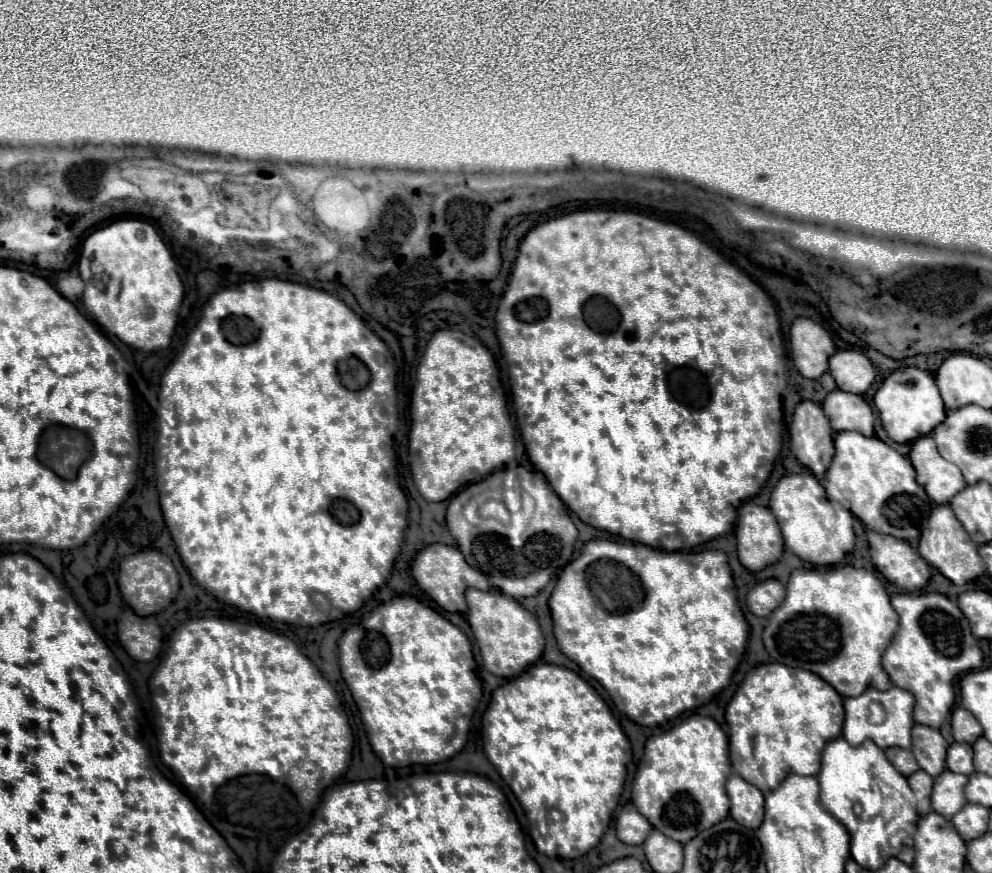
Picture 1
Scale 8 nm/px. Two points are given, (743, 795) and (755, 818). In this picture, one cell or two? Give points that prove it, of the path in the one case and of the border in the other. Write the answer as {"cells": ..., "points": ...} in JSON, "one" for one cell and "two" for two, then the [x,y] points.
{"cells":"one","points":[[746,815]]}

